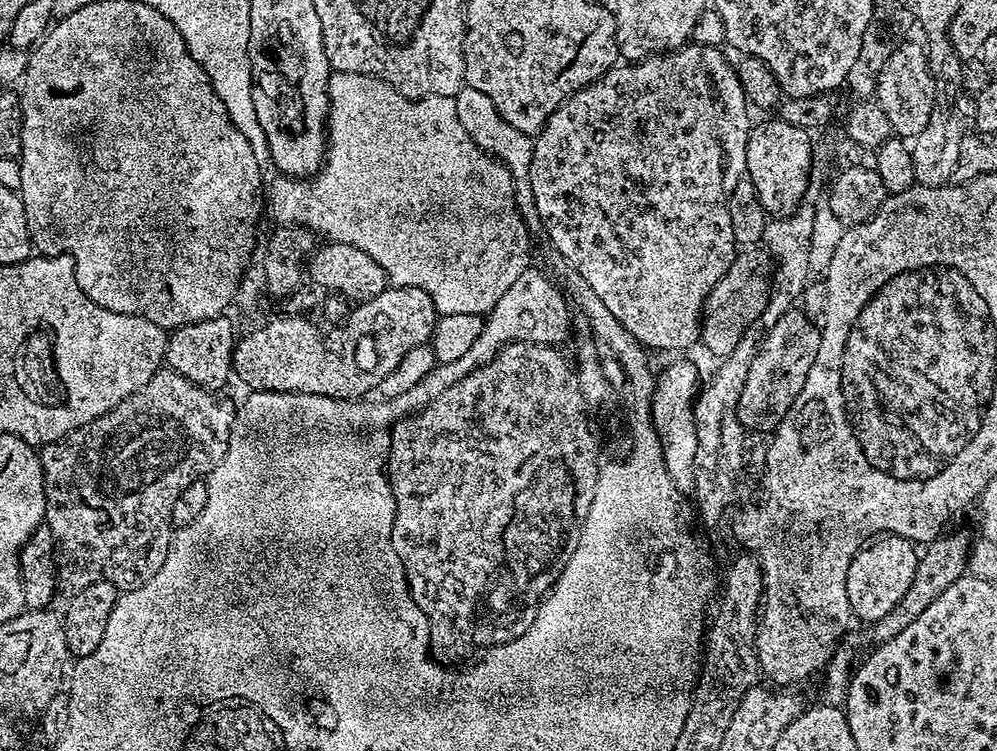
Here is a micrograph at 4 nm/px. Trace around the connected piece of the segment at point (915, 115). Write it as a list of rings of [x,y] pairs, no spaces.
[[[903,42],[890,55],[886,64],[878,74],[876,84],[876,103],[886,110],[886,118],[890,118],[893,133],[900,138],[915,138],[926,127],[930,112],[934,108],[935,86],[930,74],[928,59],[924,53],[923,43]]]

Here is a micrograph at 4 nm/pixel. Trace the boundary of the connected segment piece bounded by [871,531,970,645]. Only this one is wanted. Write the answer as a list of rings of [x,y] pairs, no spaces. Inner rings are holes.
[[[950,532],[937,536],[919,553],[920,561],[914,570],[914,582],[910,582],[910,590],[902,594],[902,599],[890,609],[890,614],[878,618],[871,625],[873,645],[884,644],[894,638],[894,634],[906,630],[906,626],[910,626],[910,622],[914,622],[914,618],[918,618],[918,614],[922,614],[922,610],[926,610],[926,606],[930,606],[930,602],[934,602],[934,598],[946,590],[946,586],[958,582],[958,578],[965,575],[969,567],[970,539],[964,532]]]

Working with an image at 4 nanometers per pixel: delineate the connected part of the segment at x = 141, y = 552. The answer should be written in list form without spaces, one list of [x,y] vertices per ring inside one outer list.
[[[171,370],[155,372],[137,392],[130,394],[118,406],[114,406],[106,414],[94,418],[94,422],[86,422],[86,426],[78,426],[78,430],[70,430],[61,440],[53,444],[43,445],[39,449],[42,470],[44,471],[44,489],[46,490],[46,526],[54,538],[54,554],[56,555],[56,582],[68,594],[86,590],[86,586],[94,586],[94,582],[110,582],[120,592],[128,592],[131,588],[142,586],[162,570],[162,562],[166,562],[166,554],[172,541],[172,511],[174,502],[178,502],[178,494],[190,486],[190,482],[204,480],[212,473],[214,466],[222,462],[228,449],[232,421],[234,419],[234,404],[228,400],[219,400],[215,391],[200,388],[194,382],[182,378],[182,374]]]

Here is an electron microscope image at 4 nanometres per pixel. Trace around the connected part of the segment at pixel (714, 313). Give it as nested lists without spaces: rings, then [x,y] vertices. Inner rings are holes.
[[[744,250],[718,278],[714,290],[710,290],[708,301],[704,304],[702,317],[702,344],[705,344],[716,358],[723,358],[738,346],[738,338],[756,322],[768,305],[770,293],[774,288],[774,264],[767,255],[759,256],[756,250]]]

